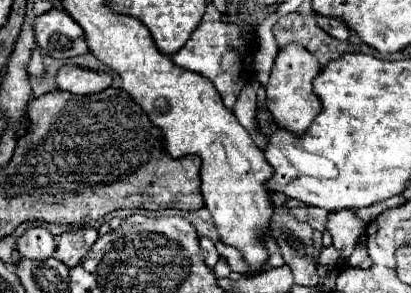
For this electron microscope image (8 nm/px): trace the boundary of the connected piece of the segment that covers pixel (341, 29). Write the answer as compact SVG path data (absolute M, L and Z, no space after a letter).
M317 16L317 22L319 22L319 26L327 32L327 34L331 34L333 38L337 38L337 40L347 40L349 38L349 26L345 24L345 22L341 22L341 20L337 20L337 18L329 18L329 16Z

